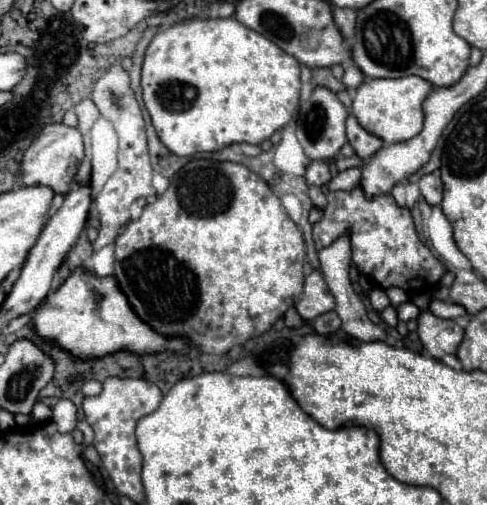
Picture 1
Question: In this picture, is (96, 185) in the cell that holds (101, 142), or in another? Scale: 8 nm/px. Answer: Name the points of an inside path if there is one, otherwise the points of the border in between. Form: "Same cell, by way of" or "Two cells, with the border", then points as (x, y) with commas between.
Same cell, by way of (106, 164)

